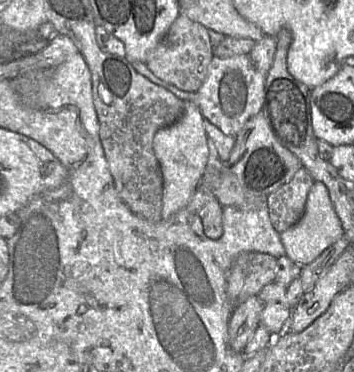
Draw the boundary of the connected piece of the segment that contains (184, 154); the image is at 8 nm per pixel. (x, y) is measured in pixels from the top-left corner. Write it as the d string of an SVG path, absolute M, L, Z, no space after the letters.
M190 100L184 101L184 111L177 122L155 133L153 151L162 174L162 220L186 207L200 184L208 160L207 137L203 115Z

